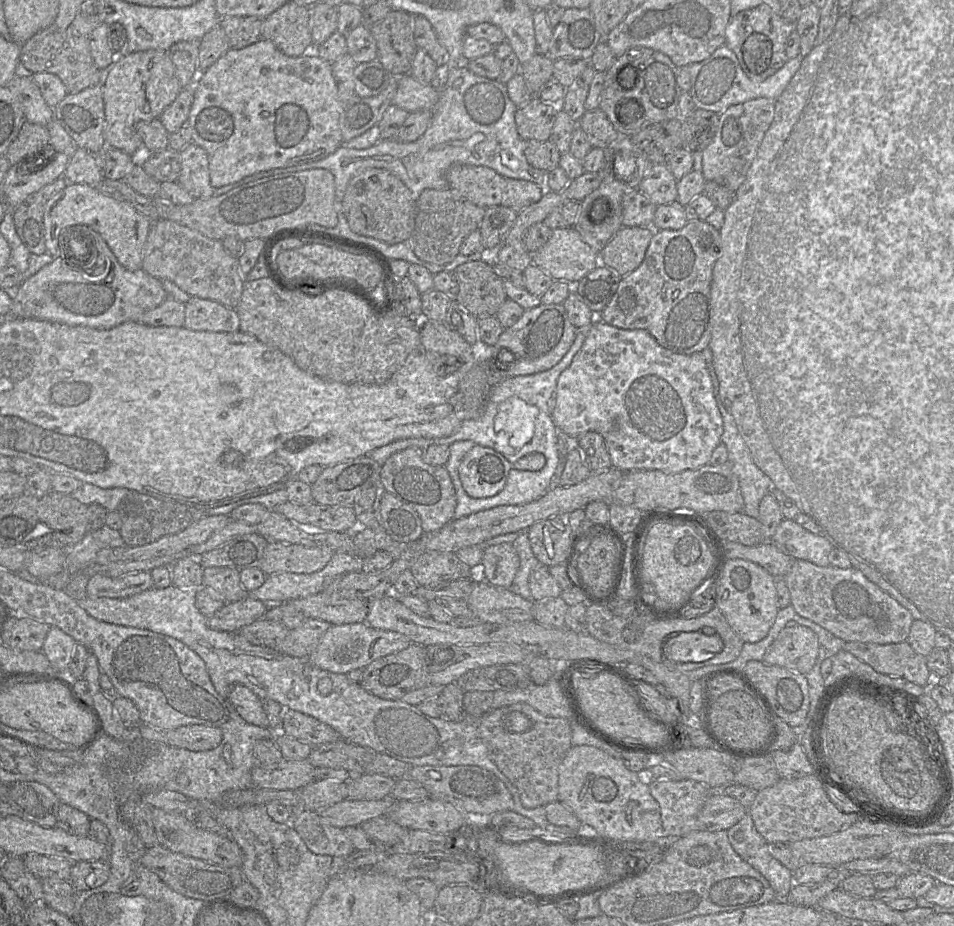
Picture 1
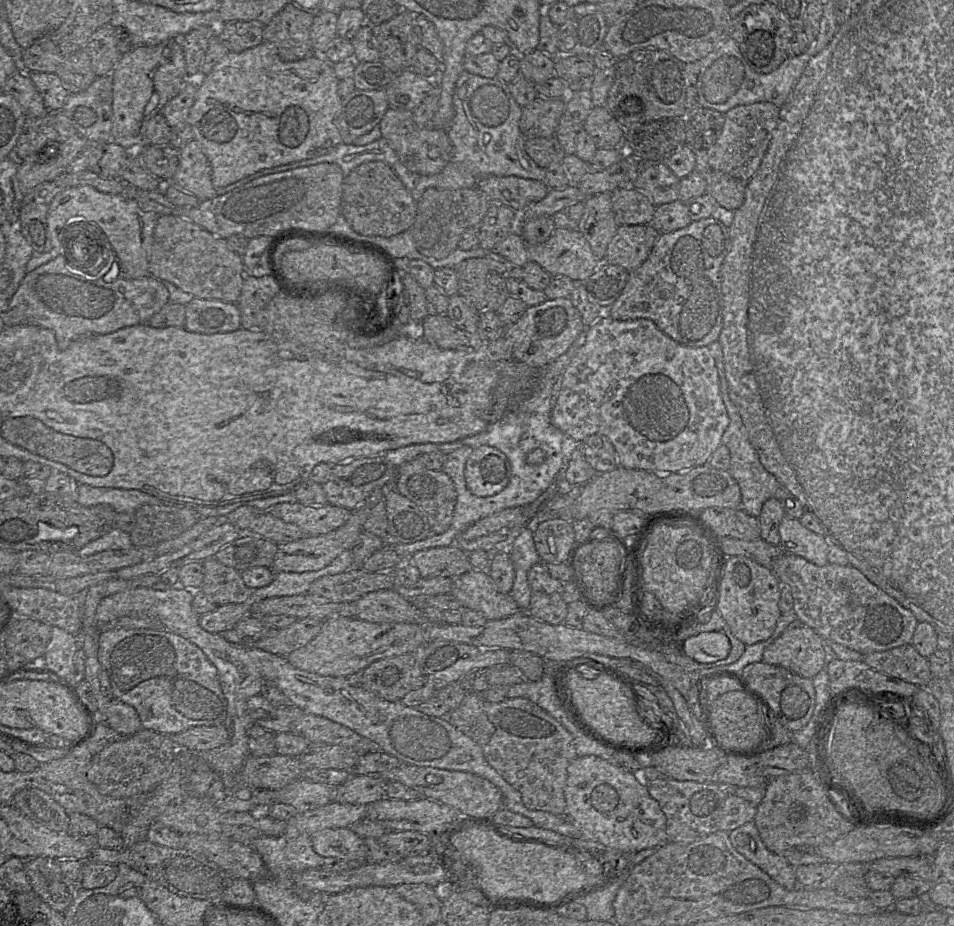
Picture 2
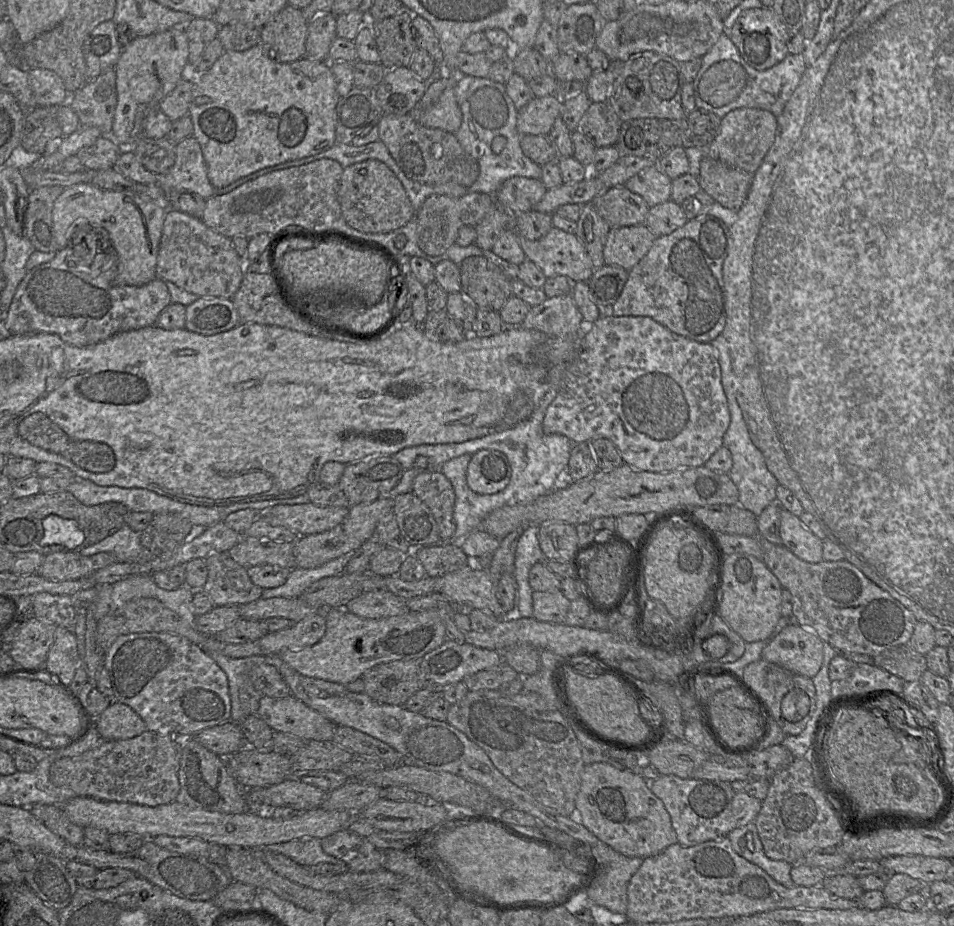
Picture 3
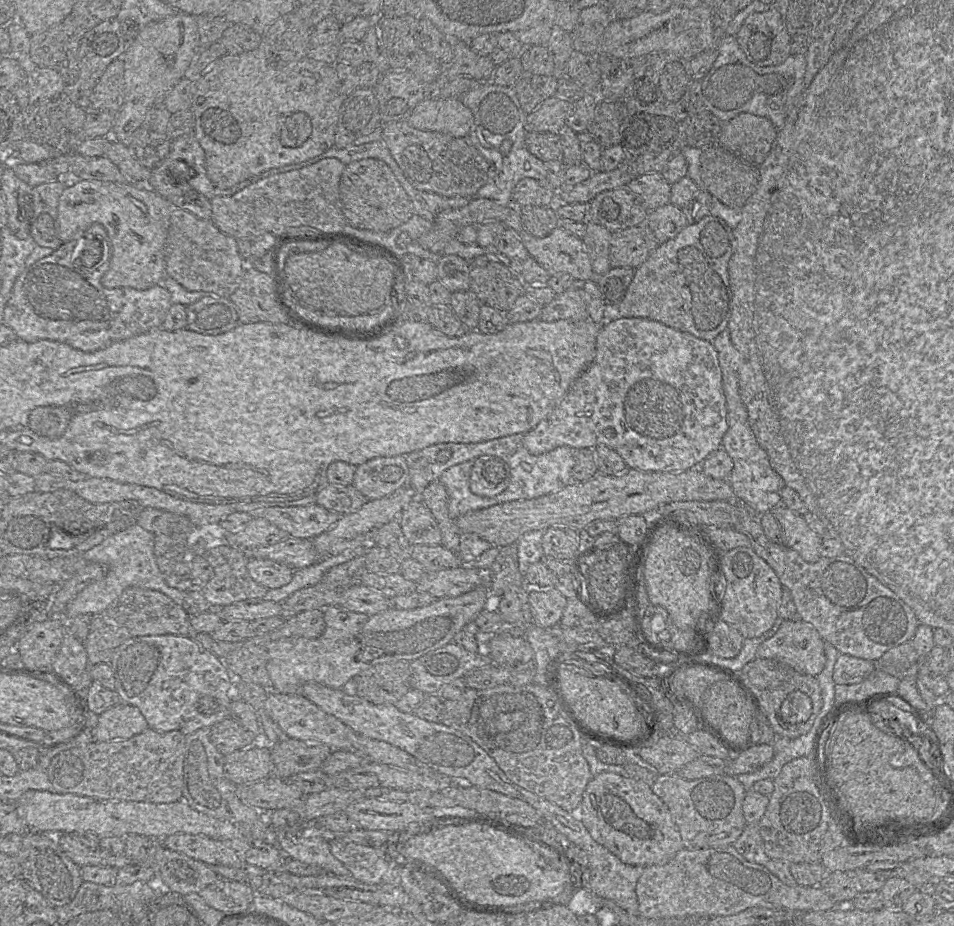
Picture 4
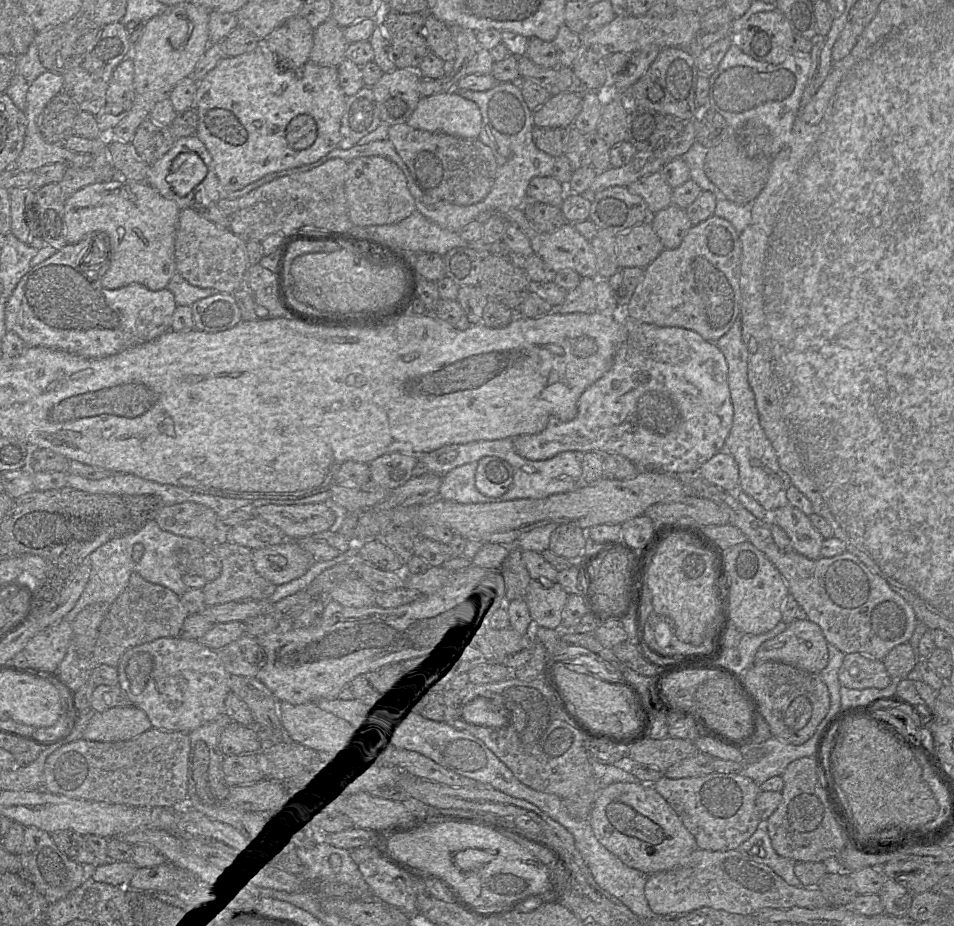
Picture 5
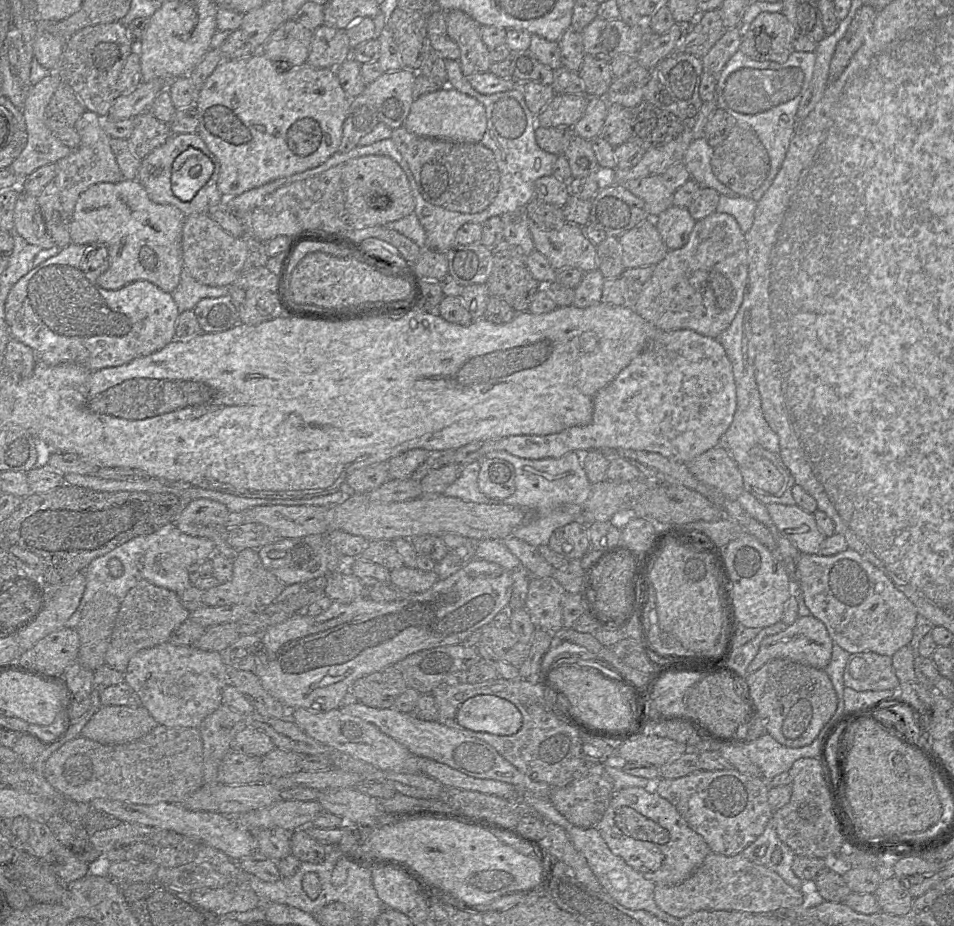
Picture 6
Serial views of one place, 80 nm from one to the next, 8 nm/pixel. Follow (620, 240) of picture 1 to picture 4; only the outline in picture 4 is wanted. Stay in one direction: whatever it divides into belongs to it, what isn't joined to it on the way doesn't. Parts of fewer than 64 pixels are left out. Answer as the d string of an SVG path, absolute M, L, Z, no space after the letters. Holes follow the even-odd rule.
M647 224L611 233L611 267L636 269L648 259L660 244Z

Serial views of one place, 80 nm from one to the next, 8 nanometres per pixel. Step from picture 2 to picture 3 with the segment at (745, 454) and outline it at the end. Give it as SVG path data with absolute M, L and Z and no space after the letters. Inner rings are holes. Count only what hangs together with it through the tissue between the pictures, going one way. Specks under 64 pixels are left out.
M720 335L711 342L717 352L717 359L721 369L721 381L727 398L730 412L730 424L723 436L723 447L731 453L733 465L728 473L739 490L738 504L758 517L772 502L777 502L776 490L779 486L777 479L768 470L761 451L753 444L741 408L736 398L736 377L732 368L728 344L724 336Z

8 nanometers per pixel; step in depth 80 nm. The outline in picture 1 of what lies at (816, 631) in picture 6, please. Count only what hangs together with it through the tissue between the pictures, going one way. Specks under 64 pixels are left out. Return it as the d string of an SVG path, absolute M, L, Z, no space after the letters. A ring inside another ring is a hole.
M802 625L785 626L767 649L763 662L806 675L814 667L819 649L813 630Z

